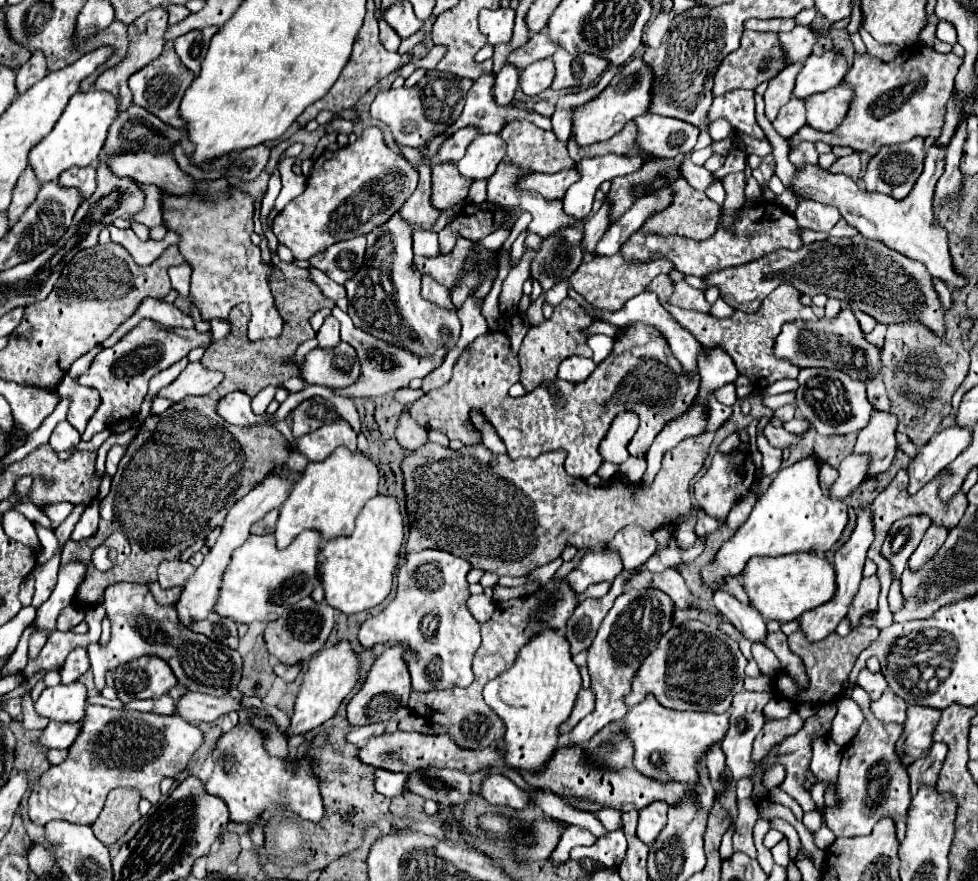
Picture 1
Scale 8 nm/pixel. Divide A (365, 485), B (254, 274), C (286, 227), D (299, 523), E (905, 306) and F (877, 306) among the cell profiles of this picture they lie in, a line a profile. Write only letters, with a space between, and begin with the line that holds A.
A D
B
C
E F

